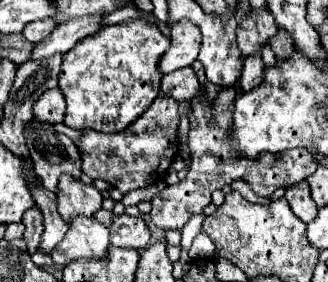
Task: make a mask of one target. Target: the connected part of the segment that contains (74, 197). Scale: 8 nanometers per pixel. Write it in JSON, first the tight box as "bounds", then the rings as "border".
{"bounds":[58,178,102,222],"border":[[[60,178],[58,210],[60,216],[70,222],[78,216],[92,218],[102,208],[102,194],[90,184],[76,182],[74,178]]]}

